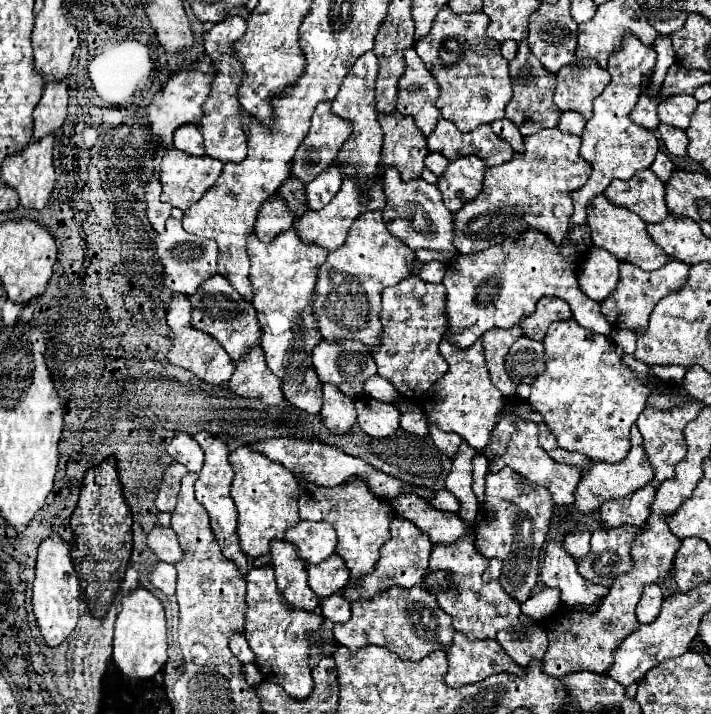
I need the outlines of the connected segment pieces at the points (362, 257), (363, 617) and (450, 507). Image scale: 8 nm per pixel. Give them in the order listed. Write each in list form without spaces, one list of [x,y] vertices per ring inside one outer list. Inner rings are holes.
[[[379,210],[361,212],[351,224],[345,244],[329,252],[327,260],[317,268],[317,282],[311,300],[321,336],[325,340],[353,338],[361,340],[367,348],[373,348],[373,344],[381,340],[381,292],[409,276],[409,264],[413,260],[415,252],[395,236],[389,236]]]
[[[417,584],[413,588],[393,586],[379,596],[359,598],[351,602],[351,618],[343,624],[335,624],[333,634],[335,640],[349,650],[375,644],[395,652],[401,660],[419,662],[425,658],[425,654],[441,650],[441,644],[445,644],[447,638],[453,638],[455,628],[451,626],[451,616],[439,608],[435,596]]]
[[[446,489],[437,491],[431,504],[435,509],[443,512],[456,513],[460,507],[458,500]]]

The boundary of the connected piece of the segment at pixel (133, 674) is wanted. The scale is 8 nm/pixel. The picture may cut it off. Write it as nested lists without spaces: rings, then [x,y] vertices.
[[[137,588],[123,596],[123,606],[115,622],[115,640],[113,640],[113,662],[123,676],[123,680],[135,688],[143,680],[151,680],[167,664],[167,636],[165,636],[165,612],[161,602],[147,592]]]

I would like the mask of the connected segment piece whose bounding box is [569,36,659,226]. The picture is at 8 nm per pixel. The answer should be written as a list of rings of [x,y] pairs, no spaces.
[[[625,36],[621,50],[609,58],[607,70],[611,74],[611,82],[603,90],[603,94],[597,96],[597,100],[593,104],[595,106],[593,118],[585,124],[585,130],[581,134],[581,140],[583,140],[581,152],[585,152],[585,162],[591,164],[593,172],[591,172],[589,180],[577,192],[571,194],[575,208],[573,208],[569,222],[573,226],[587,224],[587,206],[589,206],[591,198],[603,194],[605,188],[611,184],[611,180],[615,180],[615,178],[629,180],[635,176],[637,170],[649,168],[653,164],[655,154],[659,150],[659,142],[657,142],[655,134],[647,128],[641,128],[641,126],[629,122],[629,112],[635,108],[637,98],[641,94],[643,76],[651,76],[653,68],[655,68],[653,46],[641,44],[635,36]]]

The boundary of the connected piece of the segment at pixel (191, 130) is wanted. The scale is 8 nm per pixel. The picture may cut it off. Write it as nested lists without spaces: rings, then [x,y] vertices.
[[[183,124],[173,134],[173,146],[191,154],[191,156],[203,156],[203,136],[195,124]]]

